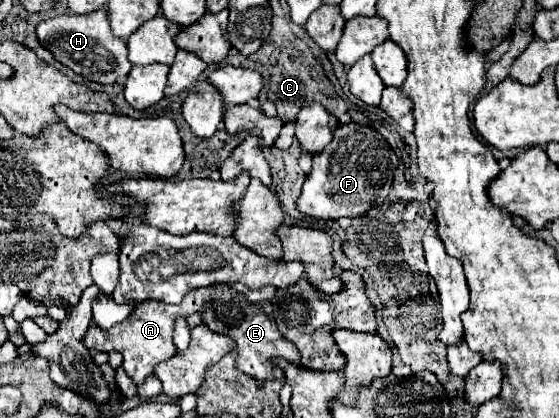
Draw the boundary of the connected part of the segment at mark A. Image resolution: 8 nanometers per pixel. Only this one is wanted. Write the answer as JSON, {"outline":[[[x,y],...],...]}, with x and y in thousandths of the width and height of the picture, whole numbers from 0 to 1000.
{"outline":[[[361,687],[338,699],[326,718],[324,730],[295,730],[288,720],[256,720],[238,739],[238,758],[231,768],[220,768],[216,778],[206,778],[195,792],[181,787],[159,787],[148,806],[148,825],[163,840],[213,840],[220,849],[220,883],[224,892],[242,911],[242,921],[252,921],[270,892],[274,878],[288,864],[299,864],[317,844],[309,825],[309,787],[313,768],[324,758],[335,758],[360,744],[360,730],[377,708],[383,687]]]}

